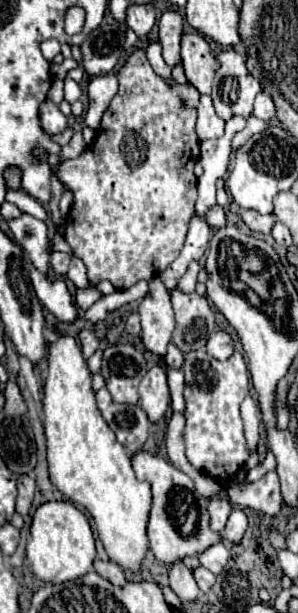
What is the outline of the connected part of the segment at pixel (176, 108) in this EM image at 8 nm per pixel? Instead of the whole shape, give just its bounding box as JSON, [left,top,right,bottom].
[59,50,199,290]

